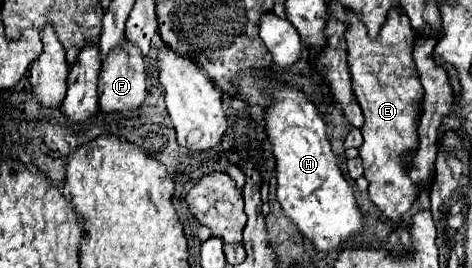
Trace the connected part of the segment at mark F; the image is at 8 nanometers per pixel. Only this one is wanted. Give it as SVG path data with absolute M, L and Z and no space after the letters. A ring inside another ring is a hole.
M123 42L123 50L117 50L115 54L109 54L107 62L101 66L99 74L99 108L101 112L131 112L141 108L145 102L145 68L143 68L143 54L135 50L129 42Z

